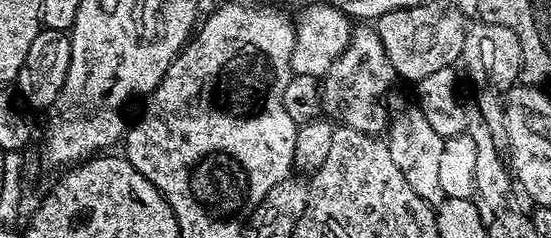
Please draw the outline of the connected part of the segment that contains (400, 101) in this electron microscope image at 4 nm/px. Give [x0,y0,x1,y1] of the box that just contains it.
[387,93,445,205]

